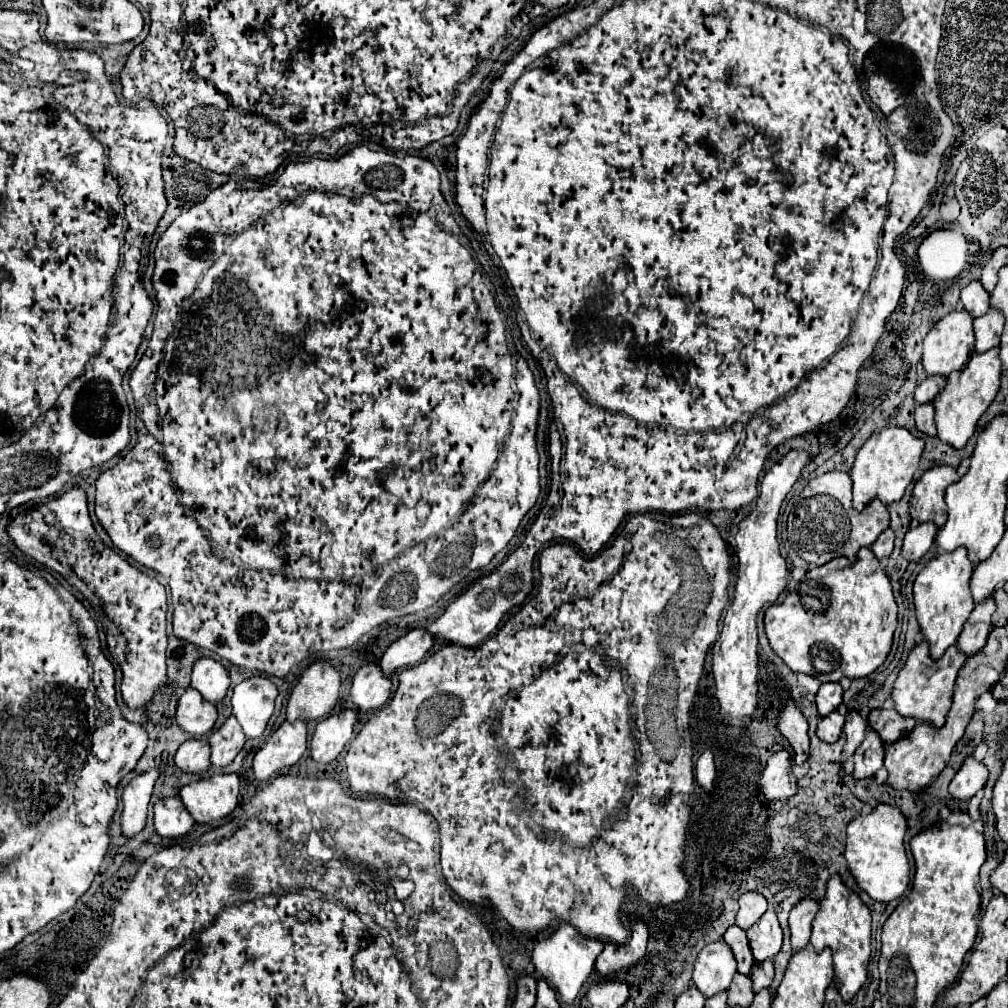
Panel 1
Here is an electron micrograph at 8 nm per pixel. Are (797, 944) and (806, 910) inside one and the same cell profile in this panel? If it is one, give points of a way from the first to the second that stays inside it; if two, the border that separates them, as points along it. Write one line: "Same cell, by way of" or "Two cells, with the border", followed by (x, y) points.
Same cell, by way of (797, 917)

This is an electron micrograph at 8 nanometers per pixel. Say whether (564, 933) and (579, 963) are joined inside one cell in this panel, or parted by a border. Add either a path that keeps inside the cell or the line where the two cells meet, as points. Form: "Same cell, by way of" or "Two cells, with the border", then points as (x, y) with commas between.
Same cell, by way of (572, 948)

